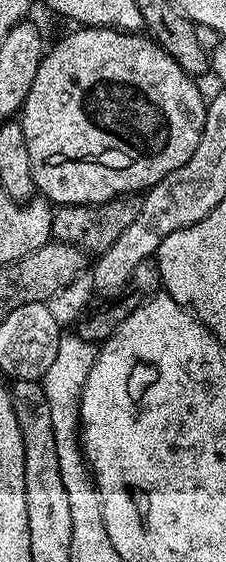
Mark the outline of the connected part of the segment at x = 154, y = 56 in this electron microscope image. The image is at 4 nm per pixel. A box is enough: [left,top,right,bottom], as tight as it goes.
[19,27,207,206]

